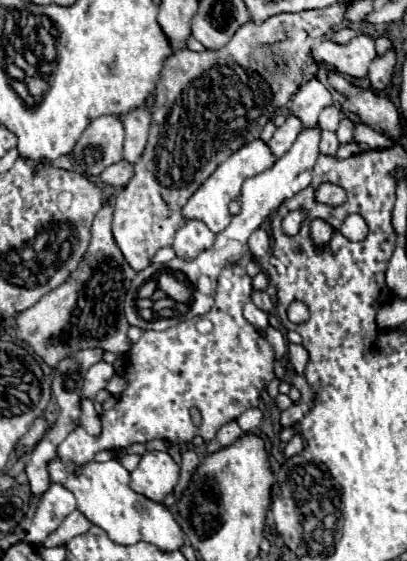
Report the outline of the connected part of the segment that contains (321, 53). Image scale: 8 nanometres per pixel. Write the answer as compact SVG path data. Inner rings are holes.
M356 35L346 45L340 45L332 39L320 41L312 55L316 61L324 61L326 65L334 67L338 73L344 73L354 79L362 79L368 75L368 65L376 57L374 39L366 35Z

